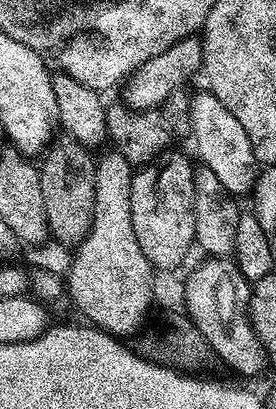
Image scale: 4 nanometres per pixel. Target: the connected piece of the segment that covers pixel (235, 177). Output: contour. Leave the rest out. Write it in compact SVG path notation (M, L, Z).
M212 93L192 96L191 123L193 125L192 142L197 142L196 158L205 162L204 170L210 175L219 177L223 189L227 189L234 197L242 197L257 186L259 164L251 141L247 137L247 129L227 113L227 109Z

